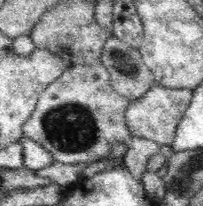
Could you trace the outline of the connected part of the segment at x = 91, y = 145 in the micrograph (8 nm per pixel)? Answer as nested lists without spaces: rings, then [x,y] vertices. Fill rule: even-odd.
[[[72,65],[40,94],[32,116],[24,123],[23,134],[41,144],[53,160],[92,163],[108,157],[112,143],[130,144],[133,135],[125,119],[129,101],[114,91],[104,65]]]

